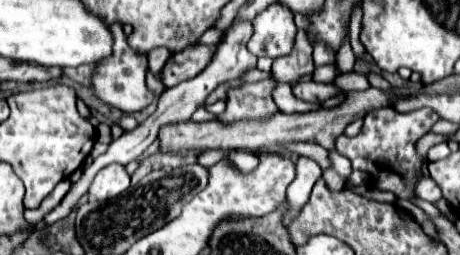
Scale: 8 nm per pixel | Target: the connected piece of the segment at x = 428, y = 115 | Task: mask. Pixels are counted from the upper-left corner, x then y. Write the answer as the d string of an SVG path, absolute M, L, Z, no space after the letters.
M390 107L370 111L364 117L364 125L356 137L340 135L336 141L336 151L352 161L352 167L368 173L372 187L380 191L392 191L398 199L414 199L416 183L422 175L424 157L416 153L416 141L430 133L438 115L430 109L418 109L412 113L398 113Z

